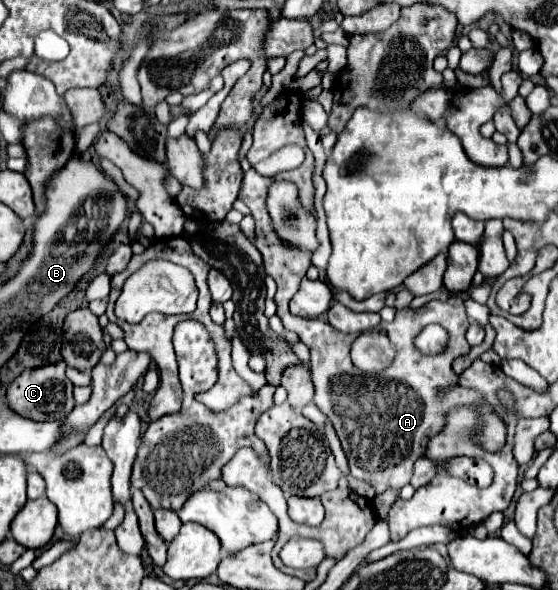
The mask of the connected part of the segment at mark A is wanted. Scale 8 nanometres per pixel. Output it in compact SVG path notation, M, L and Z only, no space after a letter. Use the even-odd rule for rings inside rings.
M281 91L273 103L269 103L263 113L257 117L255 121L255 127L253 127L253 145L247 153L247 161L251 163L251 169L245 173L243 177L243 187L241 187L241 193L239 197L245 201L245 205L251 209L251 215L255 217L255 247L261 251L263 255L263 267L265 267L265 273L271 275L275 281L277 281L277 293L275 293L275 303L277 303L277 315L281 317L283 325L287 331L295 331L301 341L311 349L311 375L313 375L313 385L315 385L315 403L321 411L325 411L325 415L329 417L329 421L333 423L337 435L339 435L339 441L343 445L343 451L349 459L349 469L351 469L351 475L357 477L357 479L365 479L369 481L377 493L383 493L387 489L395 489L399 491L403 485L407 485L411 481L411 475L413 475L413 463L423 457L425 453L425 447L431 439L431 435L437 435L437 431L441 431L441 427L445 427L445 415L455 409L455 407L475 407L477 413L481 415L479 419L479 425L477 425L477 431L479 435L475 437L477 443L481 443L481 447L485 447L485 451L493 453L493 451L499 451L503 445L505 445L505 437L507 437L507 429L505 429L505 421L493 411L493 407L487 403L487 399L479 393L479 391L473 391L465 387L459 387L457 385L457 375L451 371L451 363L455 357L461 357L465 353L469 353L471 345L467 343L465 339L465 331L469 327L469 319L465 315L465 303L461 297L457 295L451 295L447 301L429 301L427 305L419 307L419 309L401 309L397 311L395 319L391 323L381 323L385 325L385 329L389 331L389 339L391 343L395 345L397 349L397 355L391 363L391 367L387 367L385 371L377 373L377 375L365 375L361 373L353 363L351 363L351 357L349 357L349 347L355 339L355 335L349 335L349 333L341 333L337 329L333 329L327 321L323 319L305 319L305 317L297 317L289 311L289 299L295 295L301 279L305 277L305 271L309 269L311 265L311 253L309 251L301 251L297 247L289 247L287 243L281 243L281 239L277 239L277 233L273 231L273 221L269 219L267 211L265 211L265 199L267 199L267 191L269 191L269 185L275 183L275 181L291 181L297 185L299 189L299 203L315 213L315 185L313 185L313 171L315 171L315 157L313 153L309 151L307 143L305 143L305 133L303 133L303 123L301 123L301 107L303 107L303 95L299 91ZM289 143L295 143L295 145L301 145L303 151L305 151L305 161L301 167L289 171L289 177L287 173L279 173L275 177L263 177L255 171L255 163L267 159L271 153L279 151L283 145L289 145ZM429 323L440 324L445 327L449 335L449 347L443 355L435 355L435 357L427 357L427 355L421 355L415 345L413 345L413 339L415 335ZM441 383L447 383L447 401L439 401L437 399L437 387Z

